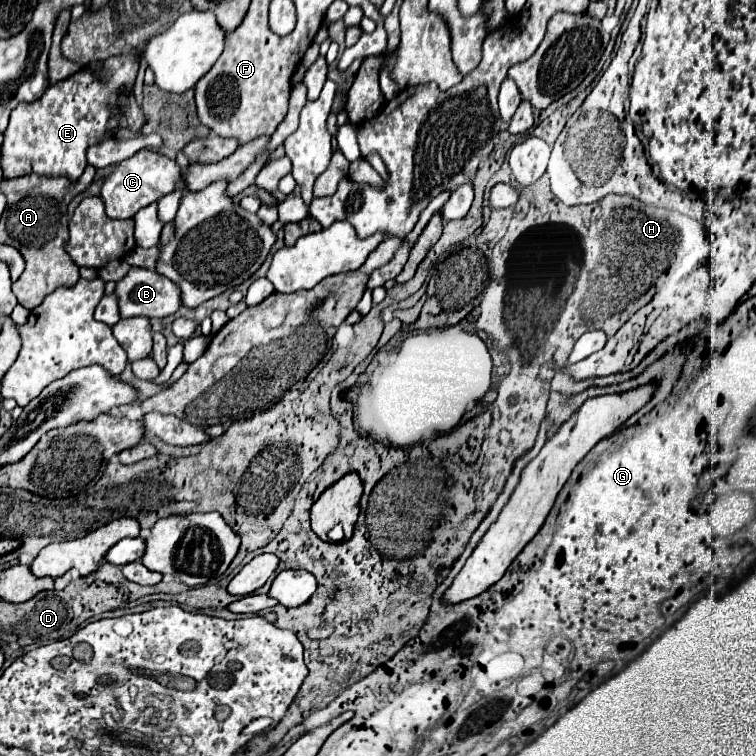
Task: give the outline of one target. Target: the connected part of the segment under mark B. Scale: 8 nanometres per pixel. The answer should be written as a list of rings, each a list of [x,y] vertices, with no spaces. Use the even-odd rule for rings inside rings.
[[[134,267],[118,281],[116,295],[120,299],[122,317],[168,317],[182,305],[178,285],[158,271]]]

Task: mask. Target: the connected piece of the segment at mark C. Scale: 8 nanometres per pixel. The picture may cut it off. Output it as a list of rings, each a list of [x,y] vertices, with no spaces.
[[[142,149],[136,155],[124,159],[116,165],[116,169],[106,177],[102,185],[102,201],[106,205],[106,213],[112,215],[112,219],[128,219],[134,217],[138,209],[150,205],[152,201],[158,201],[162,195],[174,191],[174,181],[180,175],[180,167],[170,157],[152,151]]]

